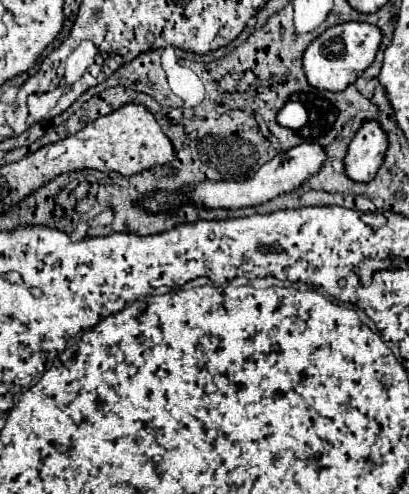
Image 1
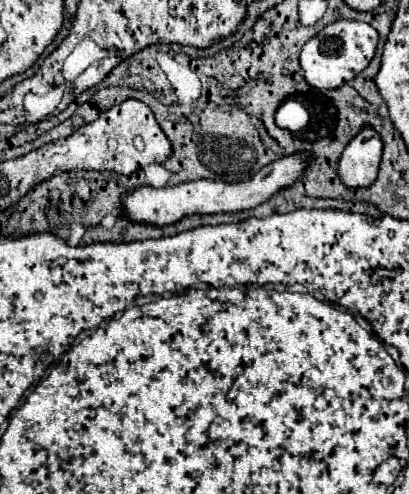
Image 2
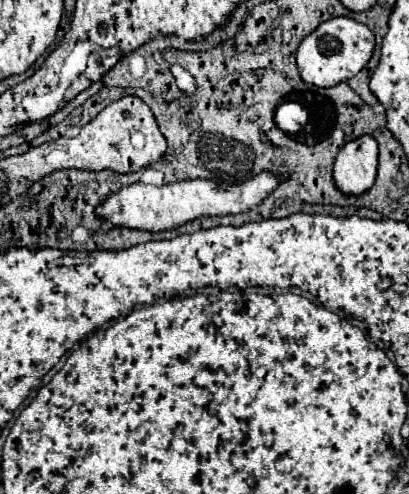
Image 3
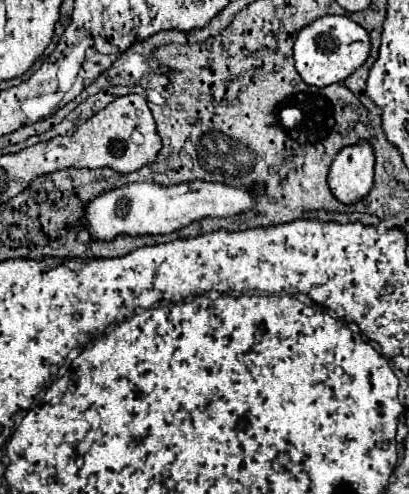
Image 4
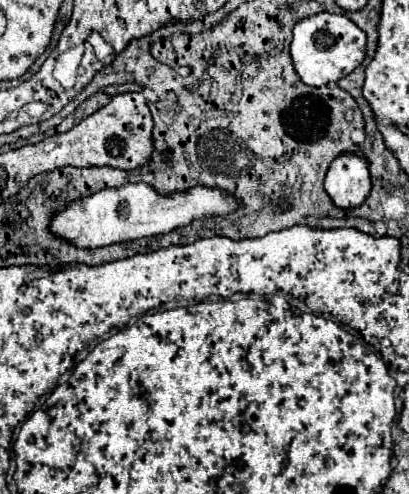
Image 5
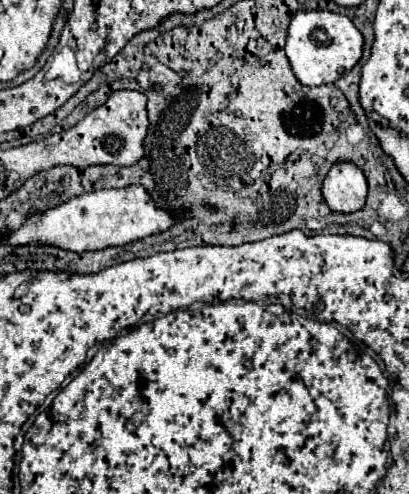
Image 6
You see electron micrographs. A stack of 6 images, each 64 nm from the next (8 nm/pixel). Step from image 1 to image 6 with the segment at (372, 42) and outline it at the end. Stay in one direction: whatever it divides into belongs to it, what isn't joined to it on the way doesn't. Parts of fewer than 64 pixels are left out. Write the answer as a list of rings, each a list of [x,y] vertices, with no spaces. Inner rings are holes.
[[[300,10],[288,24],[286,56],[296,78],[304,86],[320,86],[332,84],[340,76],[350,72],[362,56],[362,44],[362,34],[348,16],[328,10]]]

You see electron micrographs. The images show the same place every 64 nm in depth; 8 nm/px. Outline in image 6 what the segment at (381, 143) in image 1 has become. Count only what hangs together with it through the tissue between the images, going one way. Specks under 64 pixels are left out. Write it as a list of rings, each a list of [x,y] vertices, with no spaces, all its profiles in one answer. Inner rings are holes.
[[[338,162],[330,168],[322,184],[322,196],[332,212],[362,210],[368,194],[368,184],[362,170],[350,162]]]

